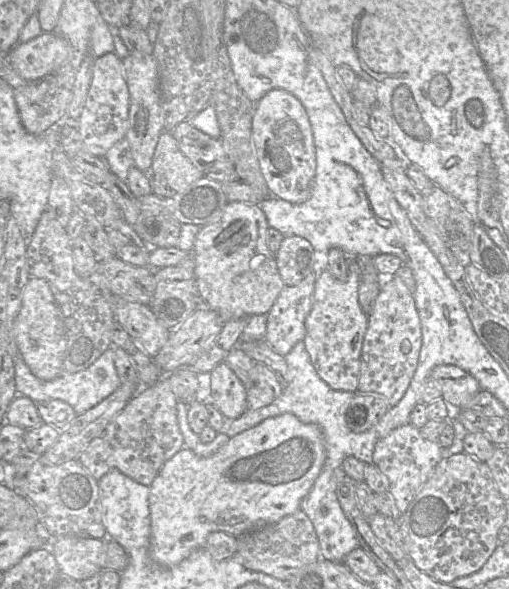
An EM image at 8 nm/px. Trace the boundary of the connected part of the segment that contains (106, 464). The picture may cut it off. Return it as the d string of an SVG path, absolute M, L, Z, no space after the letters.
M162 373L154 384L141 388L105 431L79 455L78 461L97 481L110 470L117 469L134 481L149 486L164 463L184 447L177 422L177 398L169 381L171 374Z

